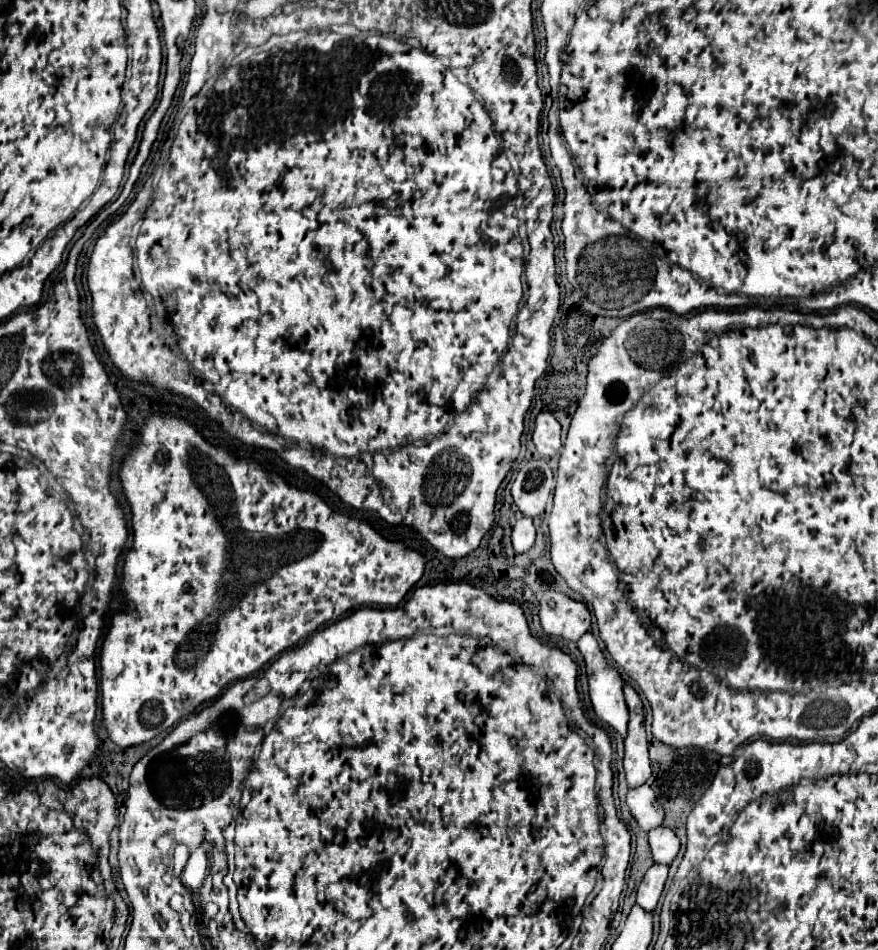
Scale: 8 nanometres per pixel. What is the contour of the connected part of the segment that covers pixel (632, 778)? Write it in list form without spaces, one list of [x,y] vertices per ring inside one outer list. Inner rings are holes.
[[[626,684],[624,686],[626,704],[630,710],[628,722],[628,736],[624,740],[626,754],[624,754],[624,772],[628,788],[636,788],[646,784],[650,778],[650,760],[648,760],[648,738],[644,730],[644,706],[636,690]]]

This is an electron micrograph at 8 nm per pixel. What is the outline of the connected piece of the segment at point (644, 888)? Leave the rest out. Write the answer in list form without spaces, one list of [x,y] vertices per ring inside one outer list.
[[[654,864],[642,878],[640,886],[638,886],[638,896],[636,896],[636,904],[640,904],[644,910],[652,912],[662,896],[664,890],[664,882],[668,876],[668,866],[664,864]]]

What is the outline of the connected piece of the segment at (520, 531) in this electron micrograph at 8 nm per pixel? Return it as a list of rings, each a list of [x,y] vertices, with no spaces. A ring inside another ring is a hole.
[[[520,518],[514,526],[514,532],[512,532],[512,546],[516,552],[526,552],[528,548],[532,548],[534,544],[534,524],[532,524],[532,518]]]

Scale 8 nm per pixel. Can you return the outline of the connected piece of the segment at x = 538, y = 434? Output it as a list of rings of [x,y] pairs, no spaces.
[[[550,412],[538,414],[534,424],[534,444],[542,456],[556,456],[560,452],[560,422]]]

